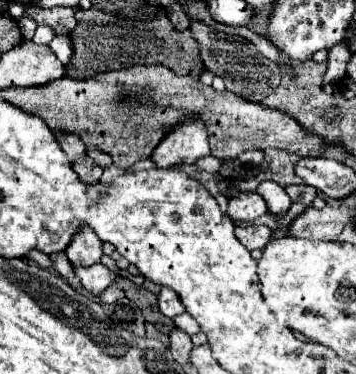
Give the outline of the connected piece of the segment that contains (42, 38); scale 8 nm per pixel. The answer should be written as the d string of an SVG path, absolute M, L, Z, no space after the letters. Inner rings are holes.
M39 25L37 31L35 31L35 35L33 35L33 41L35 41L35 43L49 45L49 43L53 41L53 37L55 37L55 29L53 29L53 27L49 27L49 25Z

